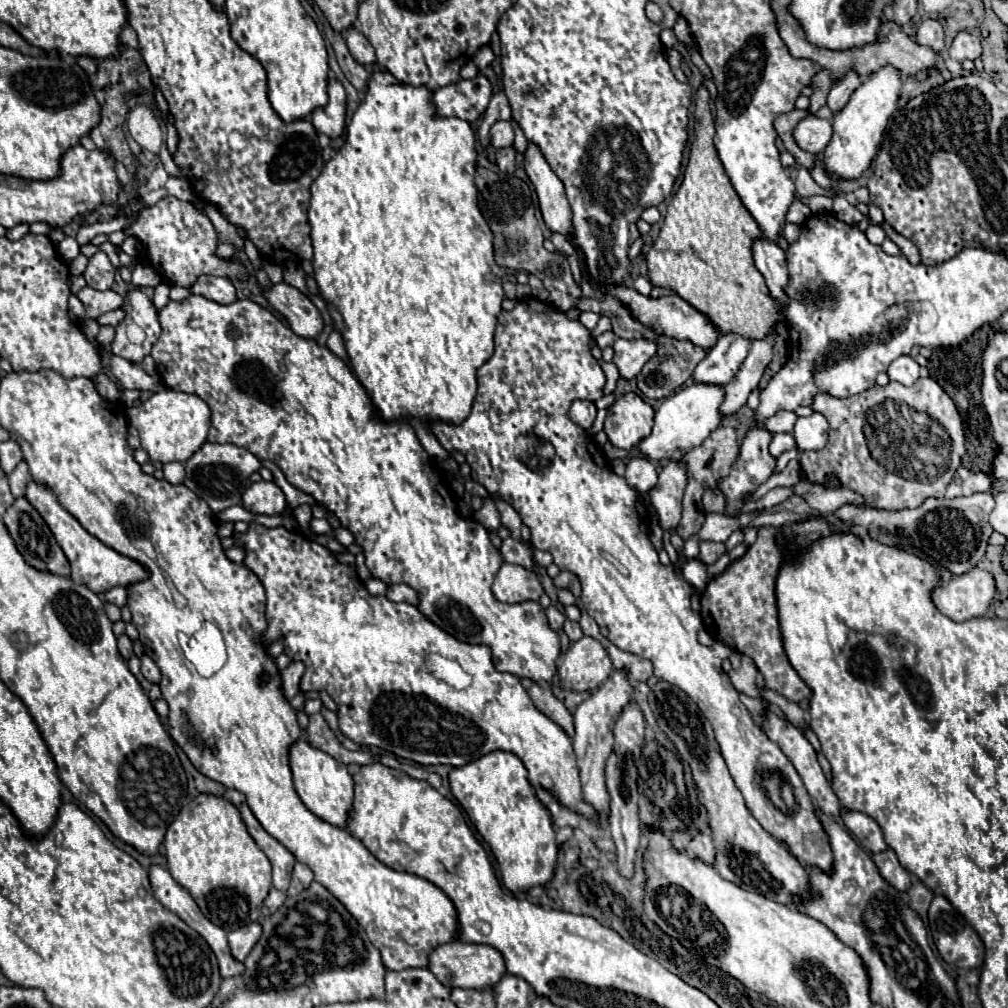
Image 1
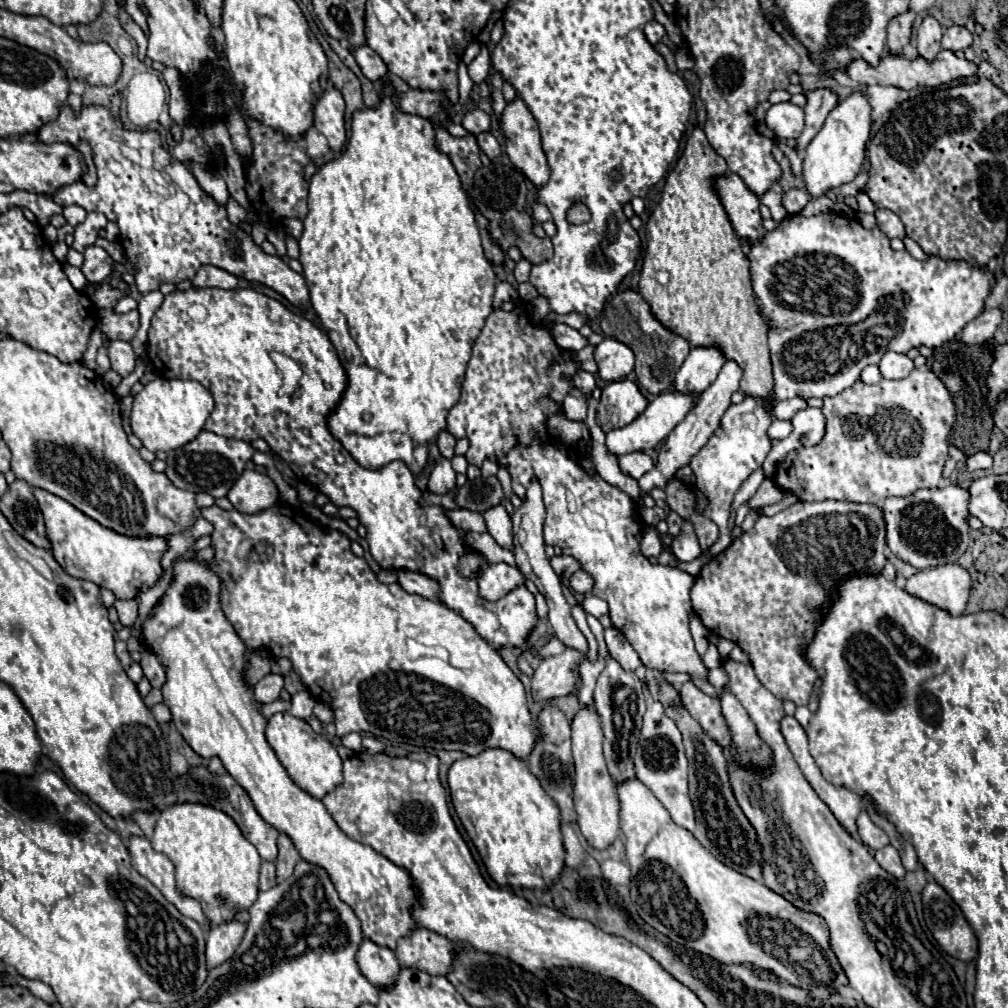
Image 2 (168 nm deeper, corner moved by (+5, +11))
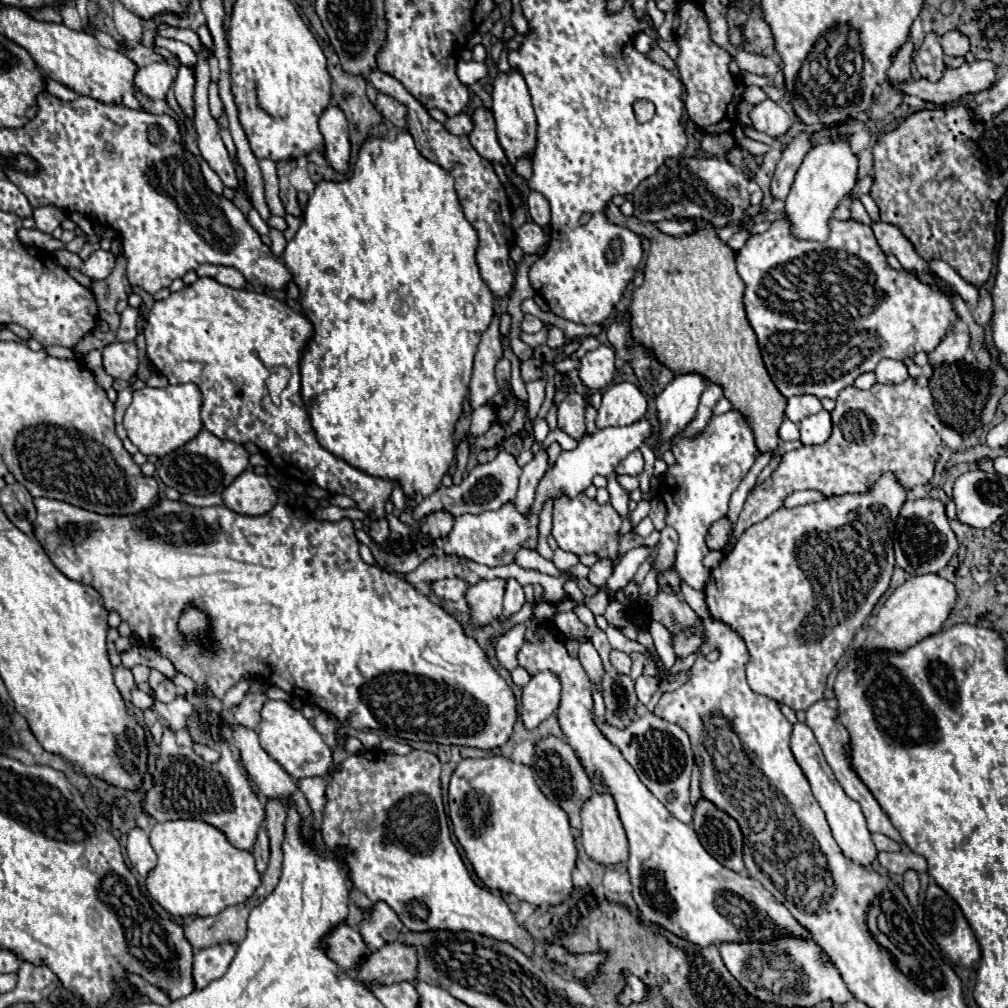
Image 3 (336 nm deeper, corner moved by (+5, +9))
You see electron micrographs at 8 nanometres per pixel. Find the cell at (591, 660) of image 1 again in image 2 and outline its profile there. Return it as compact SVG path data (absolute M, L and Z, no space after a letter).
M566 648L564 654L546 658L532 676L532 698L534 702L544 702L560 696L568 696L574 690L574 666L584 660L584 654Z

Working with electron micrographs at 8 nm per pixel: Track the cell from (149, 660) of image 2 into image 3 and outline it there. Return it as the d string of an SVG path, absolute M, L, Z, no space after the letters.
M164 680L164 682L160 682L156 686L156 698L160 702L172 702L176 696L178 696L178 690L176 690L176 686L170 680Z

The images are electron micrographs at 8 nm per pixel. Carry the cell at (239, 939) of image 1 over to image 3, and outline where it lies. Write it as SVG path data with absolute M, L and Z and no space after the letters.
M220 942L216 946L208 946L196 952L194 956L194 978L196 988L204 988L208 982L220 978L224 970L228 970L234 954L236 954L236 942Z

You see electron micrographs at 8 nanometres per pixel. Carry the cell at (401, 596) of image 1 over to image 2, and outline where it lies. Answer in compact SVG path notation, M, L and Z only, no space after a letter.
M400 570L398 572L398 584L410 592L410 594L420 594L428 600L438 600L440 594L440 586L436 584L436 580L432 580L430 576L424 576L422 572L408 572L408 570Z

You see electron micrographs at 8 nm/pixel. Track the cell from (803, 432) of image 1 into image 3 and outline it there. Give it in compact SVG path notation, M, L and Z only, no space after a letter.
M820 410L818 414L808 416L800 422L800 442L804 446L824 444L830 434L832 434L832 422L830 422L830 412L826 410Z

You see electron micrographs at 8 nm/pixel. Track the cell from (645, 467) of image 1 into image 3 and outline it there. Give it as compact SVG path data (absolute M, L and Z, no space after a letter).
M634 450L632 454L628 454L618 466L616 466L616 474L630 474L630 476L640 476L644 468L644 458L640 454L640 450Z

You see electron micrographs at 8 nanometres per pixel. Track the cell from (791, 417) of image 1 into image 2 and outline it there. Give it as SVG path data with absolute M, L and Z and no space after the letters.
M790 398L790 400L782 400L782 402L776 402L774 406L774 416L778 420L792 420L792 416L798 412L798 410L804 410L808 408L806 400L804 398Z

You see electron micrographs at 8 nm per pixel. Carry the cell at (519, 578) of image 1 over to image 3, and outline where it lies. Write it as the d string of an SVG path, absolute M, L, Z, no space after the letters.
M502 578L480 580L478 584L470 586L466 590L466 602L470 606L470 618L480 626L494 622L502 610L504 590L506 590L506 580L502 580Z

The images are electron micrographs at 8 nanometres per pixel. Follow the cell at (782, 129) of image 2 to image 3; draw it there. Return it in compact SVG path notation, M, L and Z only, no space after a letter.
M764 100L764 102L756 104L756 108L750 112L750 118L752 118L752 126L758 132L766 132L766 134L770 134L774 138L784 136L792 128L790 114L784 112L772 100Z

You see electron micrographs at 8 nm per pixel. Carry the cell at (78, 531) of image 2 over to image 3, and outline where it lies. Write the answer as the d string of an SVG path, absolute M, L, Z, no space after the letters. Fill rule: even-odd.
M36 498L34 504L36 504L36 512L38 512L36 522L34 522L34 536L40 540L44 550L48 550L48 556L52 558L54 566L64 576L68 576L70 580L76 580L76 582L82 582L82 584L96 588L100 592L100 596L104 598L106 610L116 610L122 616L122 620L130 624L132 632L138 634L142 644L148 644L148 646L156 648L158 652L162 652L176 666L176 670L180 670L182 674L192 678L198 686L206 688L216 698L224 698L226 690L230 686L234 686L238 680L242 680L246 676L260 676L268 684L274 684L274 686L286 690L290 696L300 694L300 700L304 704L316 704L324 712L332 714L336 720L348 722L356 730L376 730L376 732L384 732L388 736L400 738L400 740L456 744L456 746L470 746L470 748L484 748L484 750L500 748L512 736L514 724L518 720L516 696L514 696L512 688L506 684L506 680L498 674L498 670L490 664L490 660L488 660L486 652L480 648L480 644L474 638L466 636L464 628L460 626L460 622L452 614L448 614L442 606L430 602L428 596L420 594L412 584L408 584L406 580L402 580L396 574L388 574L388 572L380 570L378 566L368 566L366 562L362 562L362 558L358 554L360 542L354 536L352 520L348 520L348 518L334 522L334 524L332 522L320 522L308 510L302 510L298 506L290 506L288 502L278 502L264 516L242 516L242 514L228 510L226 506L196 508L196 506L190 506L182 500L172 502L172 500L162 498L152 510L138 514L136 518L134 516L100 516L100 514L88 512L84 508L78 508L78 506L72 506L66 502L58 502L58 500L50 500L50 498ZM188 604L202 606L212 620L212 638L214 638L214 642L212 642L214 654L212 656L208 656L210 652L206 652L200 644L186 644L184 638L176 630L178 616L180 616L182 608ZM426 646L430 646L432 650L444 652L442 654L442 666L430 664L422 656L418 656L422 652L422 648L426 648Z

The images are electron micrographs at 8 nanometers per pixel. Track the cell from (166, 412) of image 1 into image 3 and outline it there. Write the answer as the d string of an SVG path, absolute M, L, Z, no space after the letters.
M178 384L166 388L144 386L142 390L134 392L132 404L124 414L124 428L132 444L136 444L142 454L146 456L156 454L162 458L172 450L184 446L186 442L190 442L192 438L196 438L196 434L202 430L200 408L202 408L202 392L196 384Z

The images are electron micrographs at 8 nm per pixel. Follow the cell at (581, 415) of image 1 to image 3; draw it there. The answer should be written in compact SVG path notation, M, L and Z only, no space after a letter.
M570 390L562 400L562 404L558 406L558 426L574 440L580 440L586 432L586 426L584 426L586 406L588 406L588 400L574 390Z

